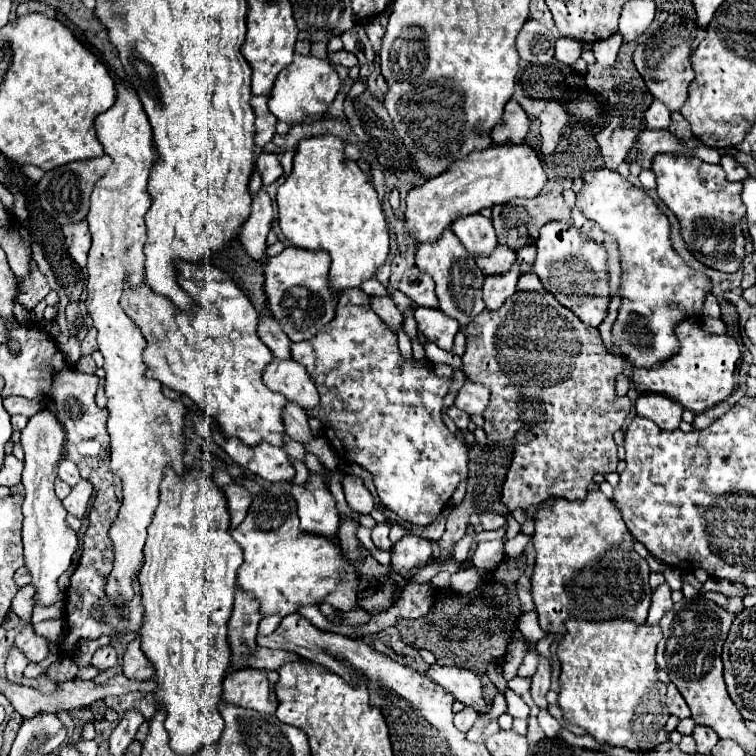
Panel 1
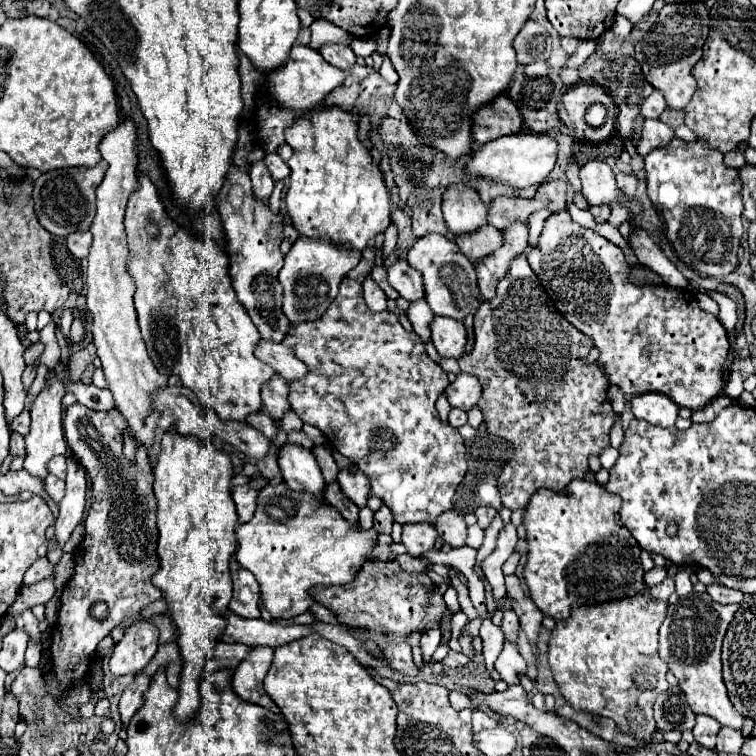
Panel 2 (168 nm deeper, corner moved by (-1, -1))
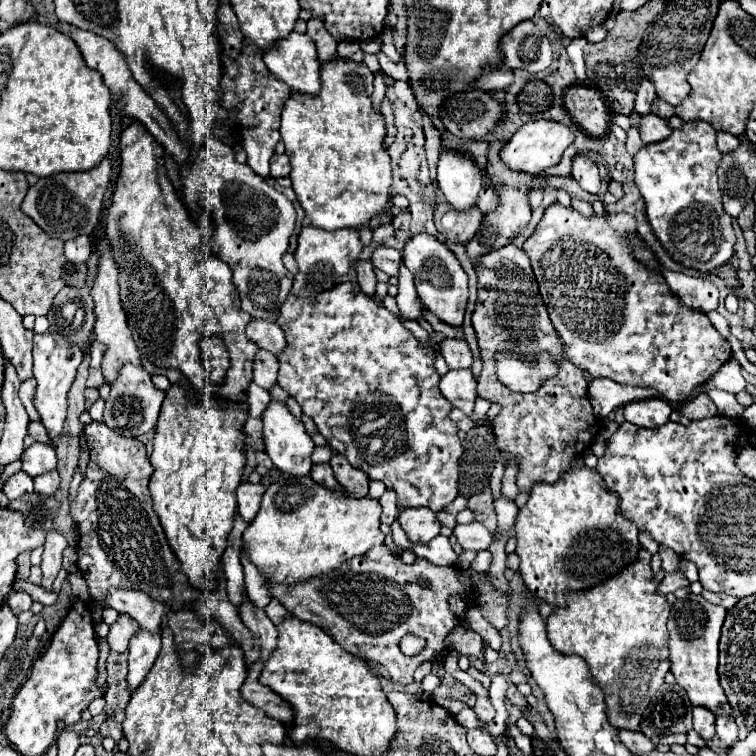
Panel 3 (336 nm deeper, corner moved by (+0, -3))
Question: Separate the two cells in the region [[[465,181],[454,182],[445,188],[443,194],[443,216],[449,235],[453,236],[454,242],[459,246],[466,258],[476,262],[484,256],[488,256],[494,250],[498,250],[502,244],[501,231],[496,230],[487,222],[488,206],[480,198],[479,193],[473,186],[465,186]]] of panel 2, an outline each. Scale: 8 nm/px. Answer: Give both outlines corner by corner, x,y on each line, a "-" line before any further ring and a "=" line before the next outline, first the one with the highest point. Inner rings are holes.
451,183
443,194
442,213
451,236
470,234
488,223
488,206
473,186
465,183
=
489,223
480,226
470,234
454,235
453,239
461,253
474,263
494,250
498,250
502,244
501,231
496,230

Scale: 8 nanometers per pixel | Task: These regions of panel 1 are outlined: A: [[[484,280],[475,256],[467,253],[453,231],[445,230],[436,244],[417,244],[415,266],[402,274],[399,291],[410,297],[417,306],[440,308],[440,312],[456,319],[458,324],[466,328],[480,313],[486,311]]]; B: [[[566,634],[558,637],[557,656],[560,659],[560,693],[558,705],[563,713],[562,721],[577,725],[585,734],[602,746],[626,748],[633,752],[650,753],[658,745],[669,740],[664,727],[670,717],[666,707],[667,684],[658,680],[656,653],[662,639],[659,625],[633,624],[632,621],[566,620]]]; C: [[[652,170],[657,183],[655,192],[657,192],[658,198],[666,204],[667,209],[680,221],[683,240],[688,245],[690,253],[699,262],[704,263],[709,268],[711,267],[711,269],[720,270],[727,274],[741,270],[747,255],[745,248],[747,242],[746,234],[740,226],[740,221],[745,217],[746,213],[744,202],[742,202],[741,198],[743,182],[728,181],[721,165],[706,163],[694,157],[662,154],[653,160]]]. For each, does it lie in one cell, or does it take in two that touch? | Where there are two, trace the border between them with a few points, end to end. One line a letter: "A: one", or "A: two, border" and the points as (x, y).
A: two, border (414, 266), (431, 278), (435, 285), (434, 290), (439, 307)
B: one
C: one

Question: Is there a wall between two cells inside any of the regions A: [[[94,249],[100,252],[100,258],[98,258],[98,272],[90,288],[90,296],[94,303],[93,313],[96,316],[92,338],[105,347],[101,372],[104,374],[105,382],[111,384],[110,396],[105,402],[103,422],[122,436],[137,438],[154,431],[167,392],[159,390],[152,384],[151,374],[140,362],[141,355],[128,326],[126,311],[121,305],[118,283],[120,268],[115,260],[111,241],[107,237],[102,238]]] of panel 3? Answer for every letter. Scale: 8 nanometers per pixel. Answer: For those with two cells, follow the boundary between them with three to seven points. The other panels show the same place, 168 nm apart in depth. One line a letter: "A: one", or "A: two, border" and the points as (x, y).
A: two, border (141, 367), (129, 362), (126, 363), (119, 370), (118, 377), (110, 383)

